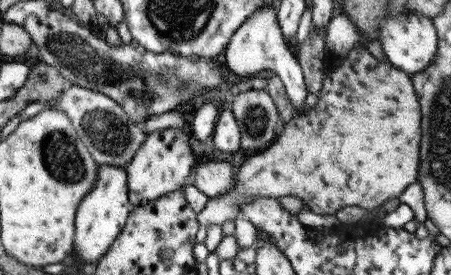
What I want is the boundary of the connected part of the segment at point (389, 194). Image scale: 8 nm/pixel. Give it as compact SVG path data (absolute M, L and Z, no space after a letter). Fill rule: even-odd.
M355 46L352 51L350 51L346 56L346 59L344 59L340 65L334 66L333 68L327 66L327 68L324 69L324 72L322 87L320 88L320 91L316 93L318 96L318 103L312 109L309 109L303 116L294 117L289 122L281 125L276 139L267 148L258 151L257 154L248 156L245 159L237 173L235 187L228 193L223 193L218 197L209 199L202 212L197 213L200 226L204 226L207 229L209 225L222 226L225 221L235 220L240 214L240 203L250 200L251 197L252 200L261 197L278 199L280 197L293 195L294 197L303 199L310 210L314 213L320 213L320 215L334 214L340 208L348 206L358 206L365 210L373 210L374 208L385 204L389 199L394 199L394 197L398 198L408 185L417 182L420 163L420 137L422 137L422 135L418 135L418 133L422 133L422 131L420 131L421 107L410 74L395 68L387 59L377 59L374 55L368 52L367 48L364 49L364 47L358 46Z

